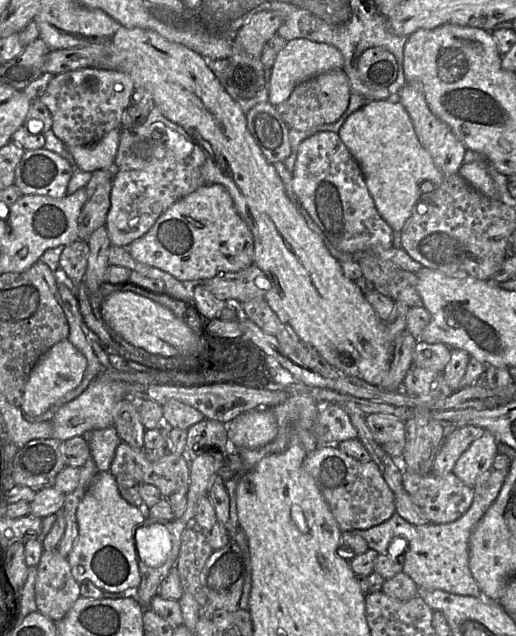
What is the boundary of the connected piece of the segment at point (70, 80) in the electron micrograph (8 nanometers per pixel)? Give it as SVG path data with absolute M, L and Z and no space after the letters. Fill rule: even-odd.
M84 68L54 75L38 100L49 109L52 116L51 129L66 147L87 146L121 127L134 90L133 80L122 71Z

